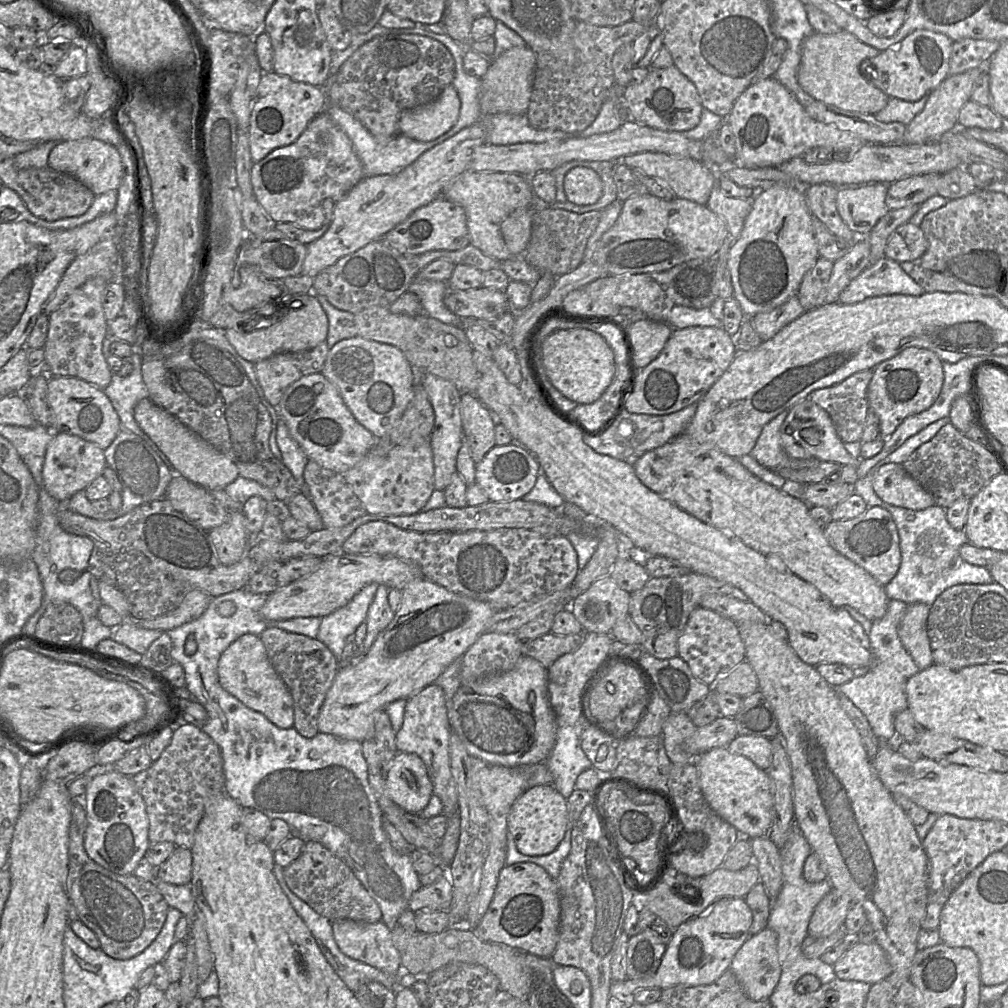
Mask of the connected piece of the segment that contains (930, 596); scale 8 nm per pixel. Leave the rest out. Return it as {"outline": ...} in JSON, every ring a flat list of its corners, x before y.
{"outline":[[884,502,896,524,901,562,893,579,884,586,889,599,910,605,924,603,931,606,945,589,957,584,989,584,994,582,986,567,964,561,959,554,962,545,968,543,964,529,954,529,946,519,944,508,933,505,923,510,911,510]]}

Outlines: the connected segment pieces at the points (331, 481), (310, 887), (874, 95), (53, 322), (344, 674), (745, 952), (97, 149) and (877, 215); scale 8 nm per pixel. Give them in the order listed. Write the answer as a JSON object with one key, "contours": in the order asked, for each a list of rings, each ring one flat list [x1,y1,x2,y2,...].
{"contours":[[[308,459,303,477,324,528,341,528,367,513,343,474]],[[307,841,300,856,284,868,289,889,315,912,330,921,348,919,375,923,382,920,381,910,351,869,316,841]],[[844,30,836,34,814,31,802,44,798,83,815,100,842,110,875,115,886,106,889,97,861,76,859,66,863,60,874,58,879,52]],[[102,277,89,279,48,315,48,333,43,349,44,364,49,374,79,378,101,390,111,382,112,372,102,353,107,321,101,302,102,293,110,281]],[[424,577,416,578,402,589,402,600,392,621,377,635,369,651,349,664,339,665,333,683,321,706,319,733,362,742,373,735,375,713,398,699,408,699,428,685,456,659,461,658,481,634,496,610,488,603,447,590]],[[766,927,751,935,733,957,730,969,750,999,769,999,782,972,777,934]],[[92,137,58,142,49,154,48,166,55,171,74,176,95,196,117,190,122,179,122,161,118,149]],[[881,182,838,187,837,210,857,237,867,235,888,211,885,203,888,185]]]}

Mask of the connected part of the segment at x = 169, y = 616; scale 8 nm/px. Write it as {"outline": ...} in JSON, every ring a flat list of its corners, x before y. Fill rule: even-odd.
{"outline":[[194,589,184,597,177,609,155,618,137,622,145,629,167,632,199,618,208,608,212,598,205,592]]}

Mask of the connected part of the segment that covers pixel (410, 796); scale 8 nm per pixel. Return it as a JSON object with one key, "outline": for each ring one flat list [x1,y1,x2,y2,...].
{"outline":[[396,753,388,770,385,788,387,796,410,813,421,813,433,795,426,766,413,753]]}

